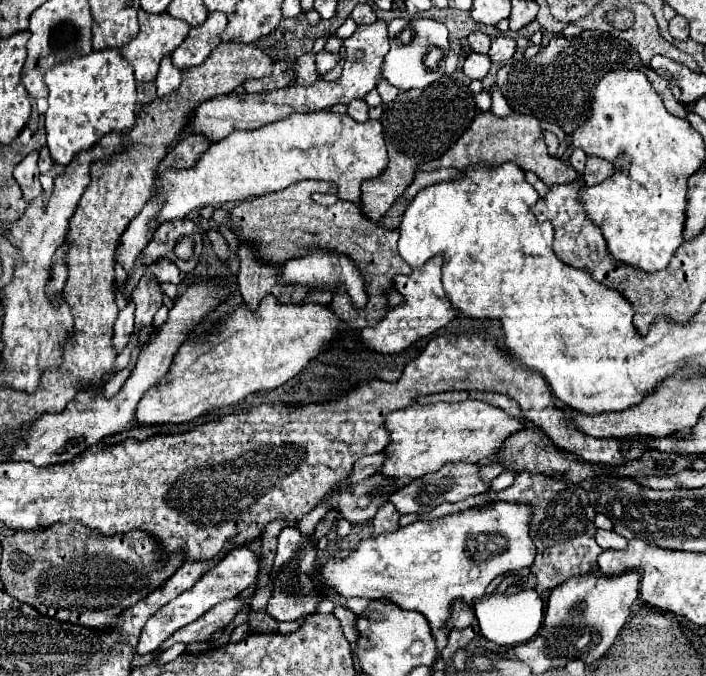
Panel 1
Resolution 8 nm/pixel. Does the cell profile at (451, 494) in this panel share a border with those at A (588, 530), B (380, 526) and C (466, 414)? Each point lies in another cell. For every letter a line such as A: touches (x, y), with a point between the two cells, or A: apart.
A: touches (445, 502)
B: touches (394, 507)
C: touches (433, 472)

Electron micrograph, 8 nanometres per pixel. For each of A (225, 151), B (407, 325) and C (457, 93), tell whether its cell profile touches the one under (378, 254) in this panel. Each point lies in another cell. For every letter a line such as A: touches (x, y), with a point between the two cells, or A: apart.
A: touches (293, 184)
B: touches (378, 321)
C: touches (367, 216)

